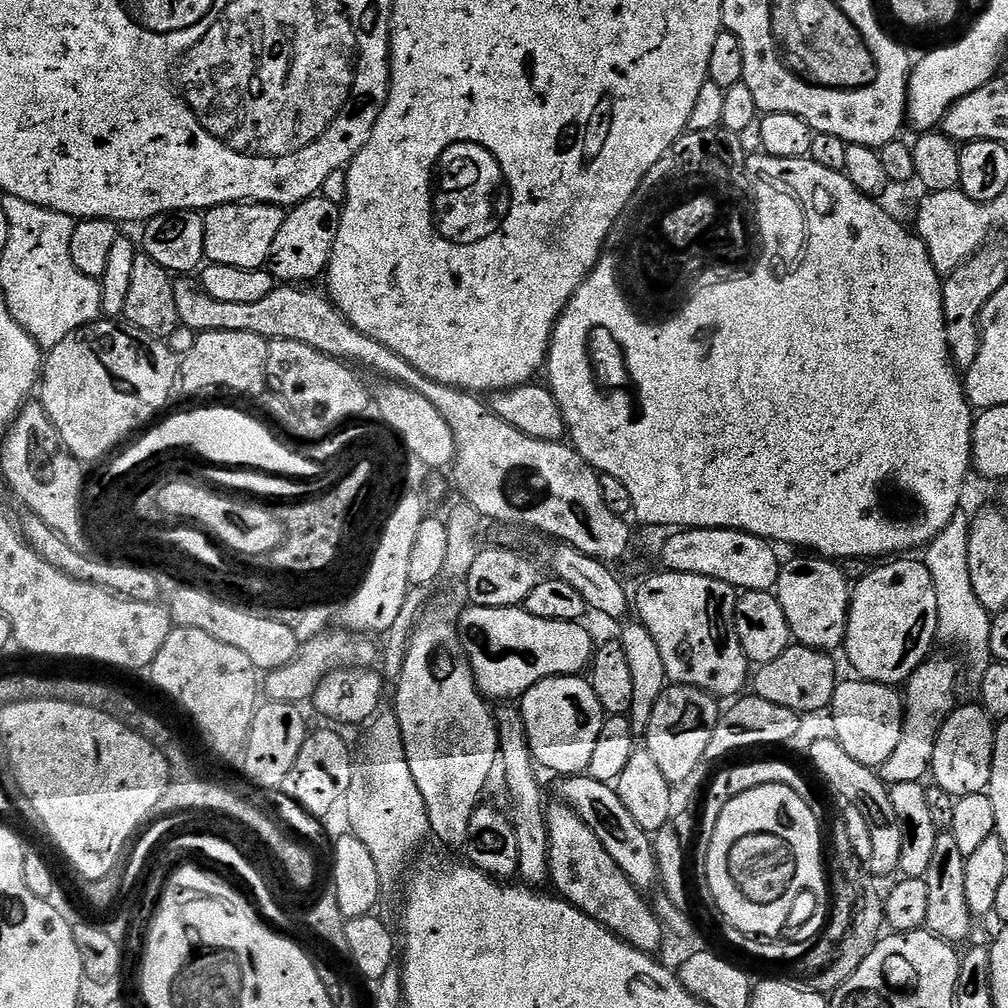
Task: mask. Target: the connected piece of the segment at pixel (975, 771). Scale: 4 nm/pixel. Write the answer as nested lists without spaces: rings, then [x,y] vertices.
[[[976,702],[963,704],[953,709],[938,734],[930,771],[935,787],[955,798],[987,792],[996,745],[996,728],[986,709]]]

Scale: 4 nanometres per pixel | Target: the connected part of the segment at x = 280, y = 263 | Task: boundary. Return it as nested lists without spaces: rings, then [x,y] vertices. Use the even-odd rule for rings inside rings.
[[[314,195],[309,198],[309,200],[304,200],[302,203],[295,205],[285,215],[284,221],[282,222],[282,230],[278,230],[278,238],[274,238],[274,246],[272,247],[272,254],[270,257],[270,271],[273,276],[276,277],[277,281],[283,282],[285,285],[288,286],[300,286],[303,285],[305,282],[312,282],[308,280],[316,280],[325,275],[328,271],[328,263],[330,262],[330,258],[332,257],[332,251],[334,250],[334,238],[338,238],[338,226],[340,225],[340,209],[341,205],[335,204],[334,202],[330,202],[326,199],[325,196],[322,195]]]

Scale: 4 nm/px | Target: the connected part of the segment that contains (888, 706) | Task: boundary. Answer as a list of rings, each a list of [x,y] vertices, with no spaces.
[[[841,679],[837,683],[830,705],[832,724],[836,727],[834,739],[846,754],[850,754],[850,758],[862,762],[862,766],[878,770],[901,741],[905,701],[895,687],[876,684],[873,680],[851,679]]]

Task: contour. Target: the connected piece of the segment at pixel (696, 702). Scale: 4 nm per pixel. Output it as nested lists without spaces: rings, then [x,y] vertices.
[[[672,684],[665,687],[654,706],[654,714],[650,714],[646,733],[646,741],[648,740],[646,750],[653,756],[654,762],[658,762],[658,767],[662,770],[662,775],[666,777],[666,782],[670,782],[673,786],[680,786],[699,770],[700,764],[705,763],[706,746],[710,746],[716,723],[720,721],[722,715],[722,708],[716,704],[719,704],[717,697],[711,692],[704,692],[701,688],[695,688],[689,684]]]

